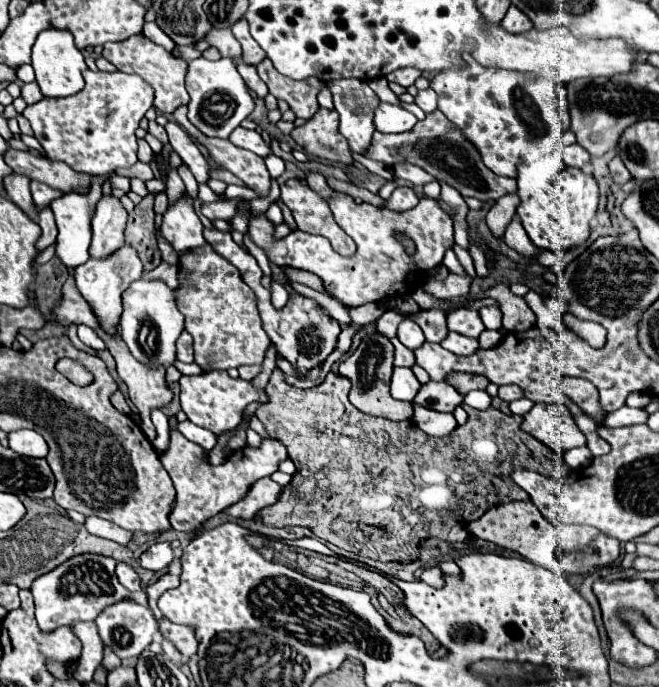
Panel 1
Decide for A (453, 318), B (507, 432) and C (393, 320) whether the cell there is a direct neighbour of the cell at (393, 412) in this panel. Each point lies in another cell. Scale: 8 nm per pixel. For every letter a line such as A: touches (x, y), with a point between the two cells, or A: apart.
A: apart
B: touches (363, 411)
C: touches (382, 334)

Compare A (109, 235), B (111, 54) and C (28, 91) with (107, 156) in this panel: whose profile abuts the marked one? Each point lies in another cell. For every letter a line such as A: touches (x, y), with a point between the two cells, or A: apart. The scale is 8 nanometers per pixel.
A: apart
B: touches (143, 79)
C: touches (35, 102)

